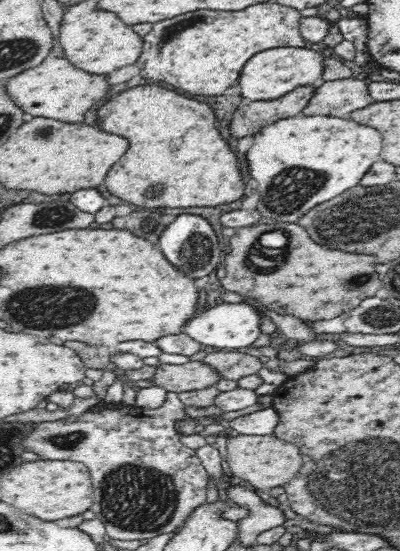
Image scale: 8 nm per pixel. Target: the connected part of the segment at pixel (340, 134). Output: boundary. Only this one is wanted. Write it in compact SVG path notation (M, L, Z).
M299 113L295 117L281 119L262 127L261 131L253 136L253 145L245 157L247 169L251 174L251 190L263 197L257 201L256 211L259 211L263 221L275 227L279 223L297 223L309 209L359 185L363 175L366 175L367 171L371 170L371 165L379 159L381 147L382 137L374 127L335 116L305 116Z

